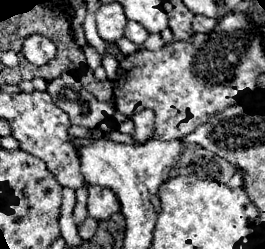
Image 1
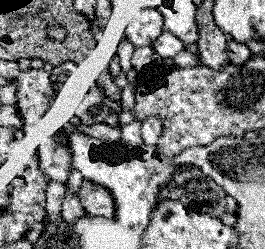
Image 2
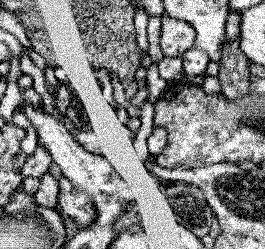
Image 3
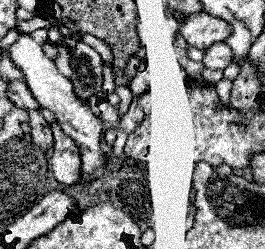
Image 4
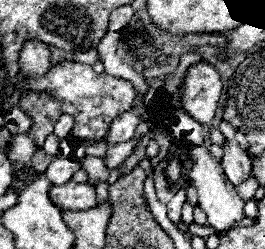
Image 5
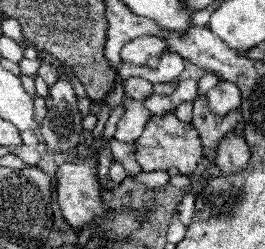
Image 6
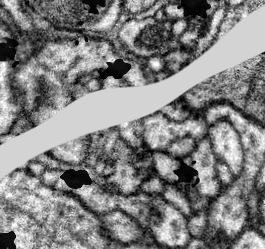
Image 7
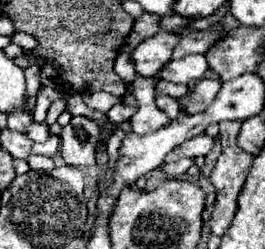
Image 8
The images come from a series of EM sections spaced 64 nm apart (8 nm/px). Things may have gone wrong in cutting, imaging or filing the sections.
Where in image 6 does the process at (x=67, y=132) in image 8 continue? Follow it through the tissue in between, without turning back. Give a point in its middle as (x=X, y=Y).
(x=62, y=127)

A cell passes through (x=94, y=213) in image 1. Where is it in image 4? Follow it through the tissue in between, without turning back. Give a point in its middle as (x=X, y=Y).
(x=66, y=163)

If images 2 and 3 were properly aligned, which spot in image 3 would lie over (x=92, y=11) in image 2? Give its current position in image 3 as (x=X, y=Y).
(x=145, y=18)

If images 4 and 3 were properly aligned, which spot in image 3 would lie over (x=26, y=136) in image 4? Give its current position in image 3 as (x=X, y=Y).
(x=31, y=192)

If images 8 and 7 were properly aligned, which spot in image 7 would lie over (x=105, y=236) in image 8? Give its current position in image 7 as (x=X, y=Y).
(x=44, y=45)

